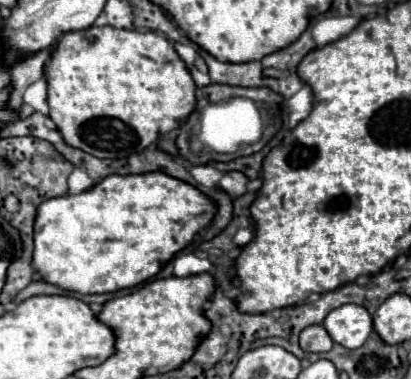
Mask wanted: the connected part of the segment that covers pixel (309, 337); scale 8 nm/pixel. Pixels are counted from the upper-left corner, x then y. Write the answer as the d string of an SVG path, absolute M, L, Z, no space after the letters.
M310 325L300 333L300 347L306 353L324 353L330 351L332 345L334 341L322 325Z

